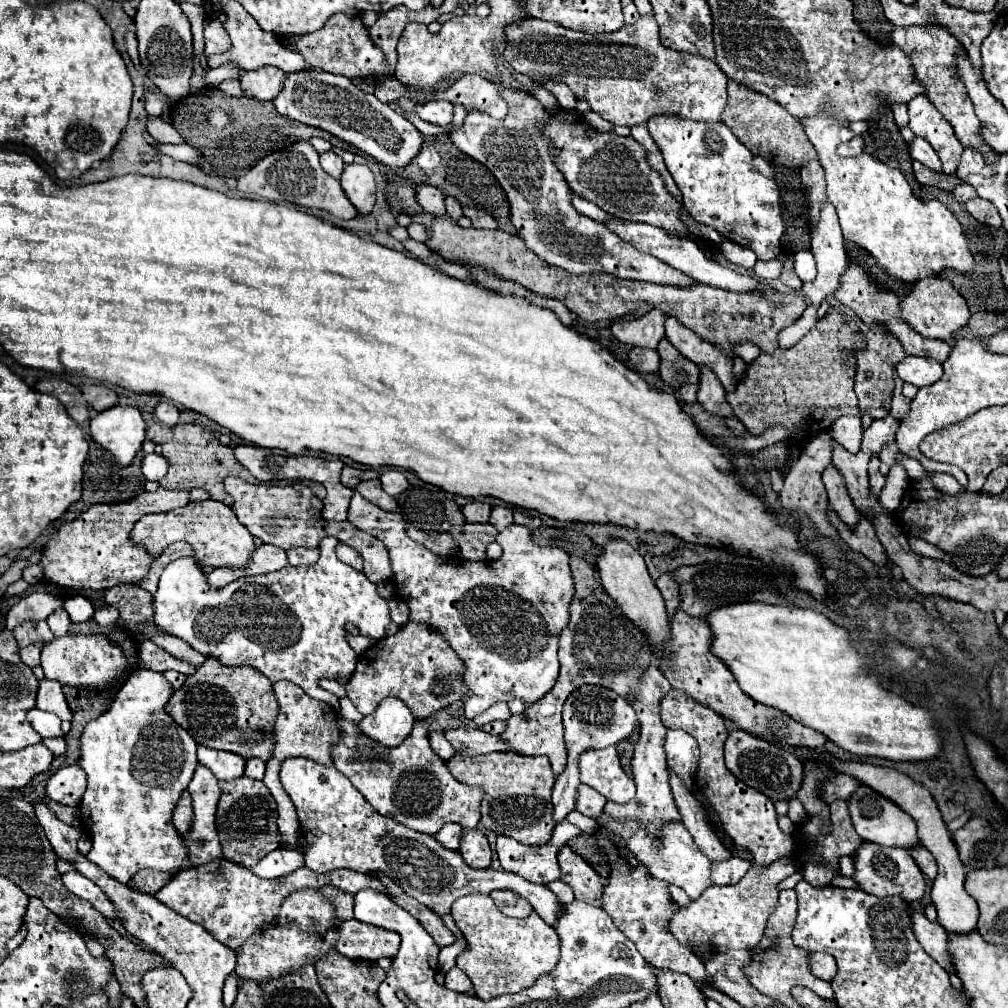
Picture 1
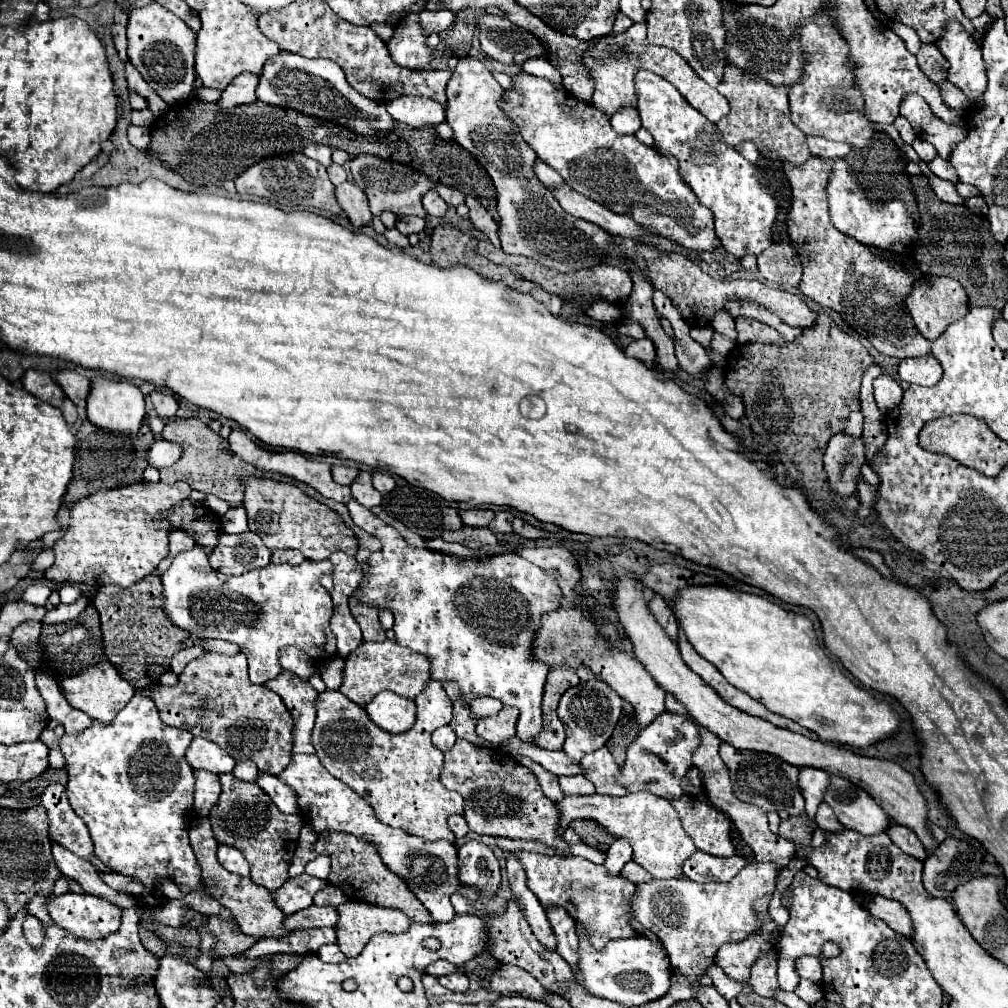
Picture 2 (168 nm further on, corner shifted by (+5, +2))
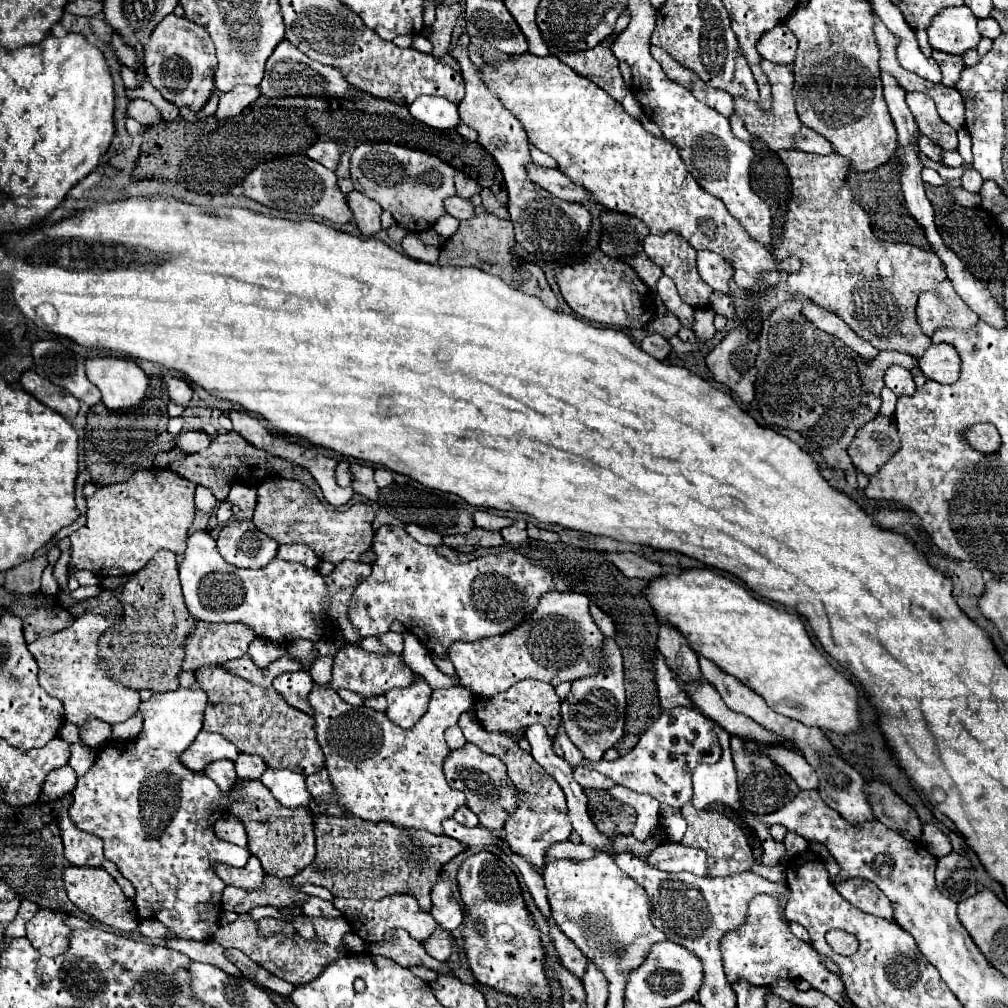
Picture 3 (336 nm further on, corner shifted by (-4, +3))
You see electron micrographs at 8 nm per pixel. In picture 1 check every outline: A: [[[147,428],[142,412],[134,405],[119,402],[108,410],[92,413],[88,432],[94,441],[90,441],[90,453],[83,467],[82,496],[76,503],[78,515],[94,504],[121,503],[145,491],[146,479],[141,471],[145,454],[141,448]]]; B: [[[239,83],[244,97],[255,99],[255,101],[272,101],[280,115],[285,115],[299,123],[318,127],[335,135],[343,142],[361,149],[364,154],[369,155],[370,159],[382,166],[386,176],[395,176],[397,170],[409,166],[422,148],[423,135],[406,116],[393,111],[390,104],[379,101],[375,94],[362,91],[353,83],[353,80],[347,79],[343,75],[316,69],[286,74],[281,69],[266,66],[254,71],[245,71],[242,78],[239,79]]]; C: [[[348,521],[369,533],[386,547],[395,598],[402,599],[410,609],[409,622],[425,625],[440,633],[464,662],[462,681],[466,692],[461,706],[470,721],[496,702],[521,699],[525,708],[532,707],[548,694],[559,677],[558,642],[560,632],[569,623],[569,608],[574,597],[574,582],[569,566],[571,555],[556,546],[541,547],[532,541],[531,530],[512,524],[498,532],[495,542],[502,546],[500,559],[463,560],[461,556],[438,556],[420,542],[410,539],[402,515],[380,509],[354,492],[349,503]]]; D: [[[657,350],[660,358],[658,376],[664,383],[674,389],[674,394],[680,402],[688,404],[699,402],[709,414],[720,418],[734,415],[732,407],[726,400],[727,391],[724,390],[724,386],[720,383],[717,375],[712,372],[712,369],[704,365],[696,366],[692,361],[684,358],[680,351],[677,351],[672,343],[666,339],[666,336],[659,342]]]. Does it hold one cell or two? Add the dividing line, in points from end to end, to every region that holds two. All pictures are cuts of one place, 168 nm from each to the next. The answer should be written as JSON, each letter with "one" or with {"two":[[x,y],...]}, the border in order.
{"A":{"two":[[94,441],[106,450],[120,466],[126,466],[140,451]]},"B":{"two":[[286,74],[282,79],[281,88],[273,97],[273,100]]},"C":"one","D":{"two":[[699,366],[696,392],[697,401]]}}

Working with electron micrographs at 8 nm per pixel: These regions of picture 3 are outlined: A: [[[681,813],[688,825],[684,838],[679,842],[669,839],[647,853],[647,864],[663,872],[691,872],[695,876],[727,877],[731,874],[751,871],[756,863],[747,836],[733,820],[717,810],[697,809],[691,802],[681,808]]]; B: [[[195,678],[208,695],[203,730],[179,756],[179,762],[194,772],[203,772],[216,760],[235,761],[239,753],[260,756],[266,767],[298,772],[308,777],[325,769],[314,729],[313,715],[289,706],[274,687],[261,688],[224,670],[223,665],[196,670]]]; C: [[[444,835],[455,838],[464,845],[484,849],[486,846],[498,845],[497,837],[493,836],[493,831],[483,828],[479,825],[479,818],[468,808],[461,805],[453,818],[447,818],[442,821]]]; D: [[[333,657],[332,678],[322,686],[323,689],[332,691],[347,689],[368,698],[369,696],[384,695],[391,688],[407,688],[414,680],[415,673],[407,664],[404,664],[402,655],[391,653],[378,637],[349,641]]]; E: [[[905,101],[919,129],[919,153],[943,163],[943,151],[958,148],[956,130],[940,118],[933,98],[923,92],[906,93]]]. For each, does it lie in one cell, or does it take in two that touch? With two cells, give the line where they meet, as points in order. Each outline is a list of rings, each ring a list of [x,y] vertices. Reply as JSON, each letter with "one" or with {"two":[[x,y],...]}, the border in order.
{"A":{"two":[[679,843],[689,847],[696,847],[703,851],[706,856],[707,875]]},"B":{"two":[[203,729],[221,733],[239,752]]},"C":{"two":[[453,819],[462,825],[479,825]]},"D":{"two":[[353,642],[372,654],[385,655],[390,653]]},"E":{"two":[[920,134],[927,136],[943,150]]}}

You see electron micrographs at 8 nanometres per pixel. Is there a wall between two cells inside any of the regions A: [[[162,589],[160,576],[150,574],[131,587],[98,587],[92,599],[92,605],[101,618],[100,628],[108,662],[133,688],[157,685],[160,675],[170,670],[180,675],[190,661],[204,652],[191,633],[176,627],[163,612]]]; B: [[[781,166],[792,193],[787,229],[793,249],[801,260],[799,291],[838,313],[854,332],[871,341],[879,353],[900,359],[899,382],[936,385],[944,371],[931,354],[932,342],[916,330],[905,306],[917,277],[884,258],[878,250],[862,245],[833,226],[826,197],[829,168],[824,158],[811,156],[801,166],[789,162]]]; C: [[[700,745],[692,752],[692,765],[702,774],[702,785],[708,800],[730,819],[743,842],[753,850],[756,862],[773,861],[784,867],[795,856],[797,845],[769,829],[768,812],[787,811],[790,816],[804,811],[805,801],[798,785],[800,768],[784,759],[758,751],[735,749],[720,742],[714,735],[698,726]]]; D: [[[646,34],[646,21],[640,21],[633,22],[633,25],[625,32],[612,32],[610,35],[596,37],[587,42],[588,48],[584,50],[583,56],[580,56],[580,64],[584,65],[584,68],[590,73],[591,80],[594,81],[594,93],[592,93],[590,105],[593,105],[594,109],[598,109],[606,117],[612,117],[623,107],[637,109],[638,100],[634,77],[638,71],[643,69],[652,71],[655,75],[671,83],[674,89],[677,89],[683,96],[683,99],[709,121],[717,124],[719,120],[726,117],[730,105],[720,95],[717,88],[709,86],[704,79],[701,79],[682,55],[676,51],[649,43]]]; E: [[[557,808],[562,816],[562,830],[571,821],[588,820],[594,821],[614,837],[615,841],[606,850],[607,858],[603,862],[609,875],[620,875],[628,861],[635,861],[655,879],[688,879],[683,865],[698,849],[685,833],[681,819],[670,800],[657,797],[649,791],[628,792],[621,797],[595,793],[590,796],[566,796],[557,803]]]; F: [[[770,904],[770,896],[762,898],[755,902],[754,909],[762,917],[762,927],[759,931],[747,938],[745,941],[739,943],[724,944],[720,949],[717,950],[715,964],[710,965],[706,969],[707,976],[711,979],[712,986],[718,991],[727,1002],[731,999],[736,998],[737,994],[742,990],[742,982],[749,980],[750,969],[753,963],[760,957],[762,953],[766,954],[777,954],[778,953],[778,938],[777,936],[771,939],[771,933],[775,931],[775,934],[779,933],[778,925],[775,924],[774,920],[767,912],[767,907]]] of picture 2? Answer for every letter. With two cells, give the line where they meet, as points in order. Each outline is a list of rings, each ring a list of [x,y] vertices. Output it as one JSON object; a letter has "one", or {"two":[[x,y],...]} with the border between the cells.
{"A":{"two":[[196,643],[180,648],[175,652],[169,659],[170,669]]},"B":{"two":[[930,354],[912,356],[901,360]]},"C":{"two":[[720,742],[719,756],[729,771],[732,790],[742,800],[756,804],[767,812]]},"D":"one","E":{"two":[[615,840],[622,839],[631,848],[632,860]]},"F":{"two":[[715,964],[728,975],[740,983]]}}

